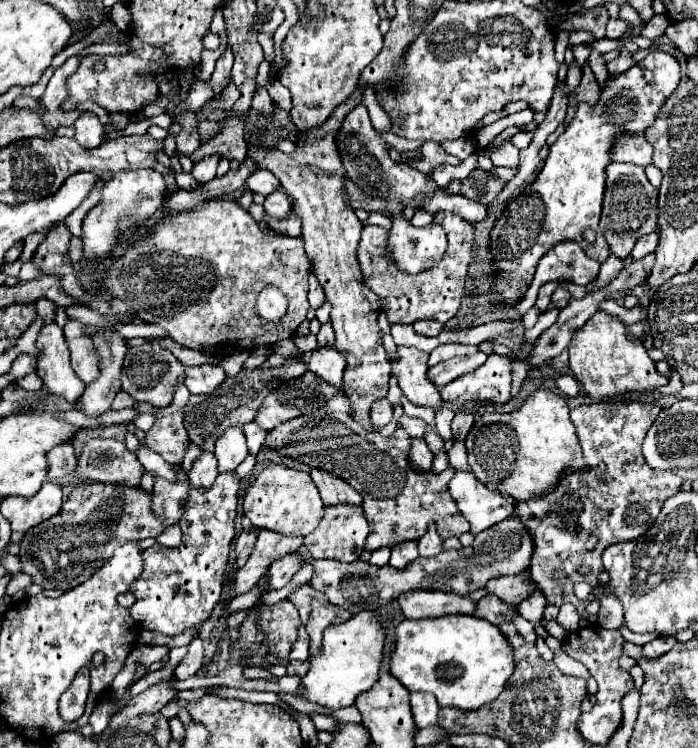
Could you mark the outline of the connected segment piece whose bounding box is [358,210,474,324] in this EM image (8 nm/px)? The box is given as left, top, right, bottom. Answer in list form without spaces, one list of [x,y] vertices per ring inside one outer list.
[[[450,212],[434,214],[434,220],[442,224],[448,236],[448,250],[442,262],[432,266],[430,270],[408,276],[398,270],[392,270],[392,262],[384,256],[388,232],[379,226],[364,226],[361,232],[361,239],[358,244],[358,262],[364,276],[366,286],[384,298],[384,308],[388,310],[388,322],[398,324],[412,324],[416,320],[436,320],[440,324],[446,324],[460,308],[460,298],[464,290],[464,280],[468,266],[472,262],[472,246],[474,246],[474,224],[466,222],[464,218],[458,218]]]

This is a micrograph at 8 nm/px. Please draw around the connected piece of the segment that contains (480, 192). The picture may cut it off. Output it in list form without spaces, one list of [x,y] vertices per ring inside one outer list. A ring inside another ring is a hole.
[[[476,168],[470,172],[468,178],[464,178],[462,196],[476,200],[480,204],[490,204],[502,188],[504,188],[504,182],[494,180],[492,172],[484,172],[484,170]]]

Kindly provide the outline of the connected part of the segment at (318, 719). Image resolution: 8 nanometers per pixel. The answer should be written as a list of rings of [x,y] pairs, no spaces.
[[[312,714],[312,722],[314,722],[316,730],[328,730],[328,732],[338,730],[338,721],[326,714]]]

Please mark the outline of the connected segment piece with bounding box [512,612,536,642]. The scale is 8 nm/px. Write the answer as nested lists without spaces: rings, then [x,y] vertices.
[[[518,612],[514,614],[512,624],[516,626],[516,632],[518,632],[518,634],[520,634],[526,642],[536,642],[536,632],[534,632],[534,626],[532,626],[528,620],[524,620]]]

